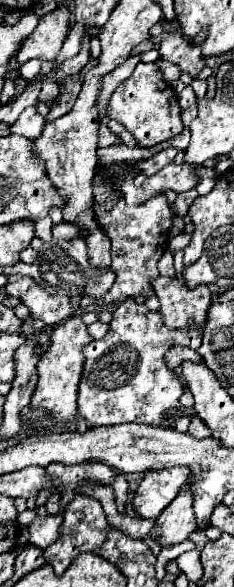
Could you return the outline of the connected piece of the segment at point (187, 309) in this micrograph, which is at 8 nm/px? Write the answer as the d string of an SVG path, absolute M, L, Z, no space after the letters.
M154 277L152 287L160 299L160 313L164 315L164 325L168 329L186 327L190 319L196 327L204 327L206 311L212 303L212 293L206 285L188 289L176 277Z

